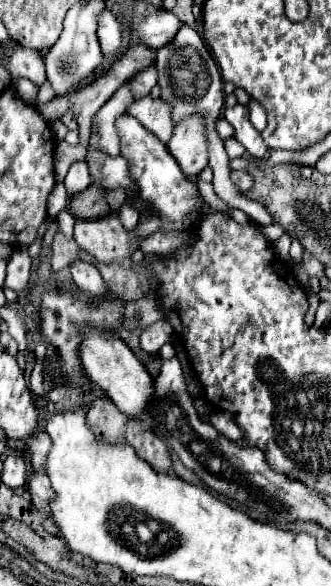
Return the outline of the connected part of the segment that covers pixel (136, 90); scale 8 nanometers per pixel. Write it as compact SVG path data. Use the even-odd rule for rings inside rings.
M149 65L149 67L143 69L143 71L137 71L137 73L131 77L131 81L129 81L135 99L141 99L141 97L149 95L149 91L151 91L151 87L153 87L155 83L157 83L157 69L155 69L155 65Z

